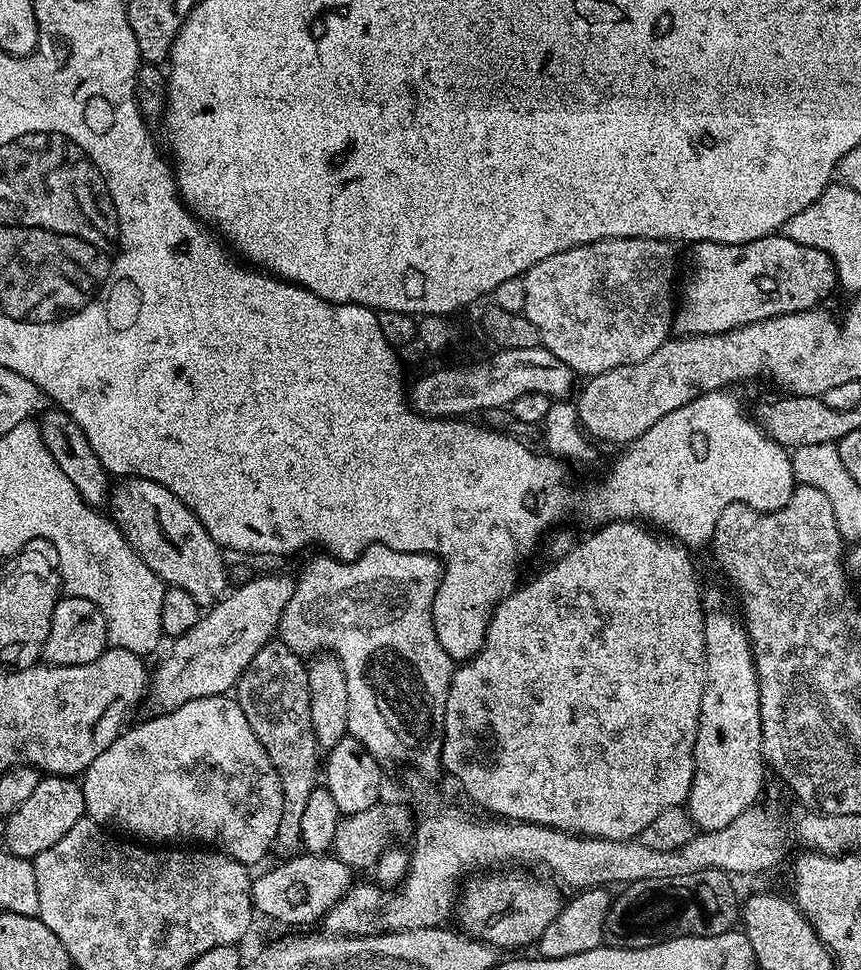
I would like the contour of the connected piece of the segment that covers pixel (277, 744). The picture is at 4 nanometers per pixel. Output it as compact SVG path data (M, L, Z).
M270 642L254 654L254 662L246 666L240 676L240 681L234 689L234 697L238 703L239 711L246 714L246 722L250 722L250 730L262 742L274 770L278 774L278 782L282 786L282 819L278 821L278 834L274 852L277 857L288 858L301 847L302 813L306 806L306 798L318 787L318 749L314 730L310 722L310 690L308 689L308 670L305 661L297 652L290 650L290 646L279 642Z

